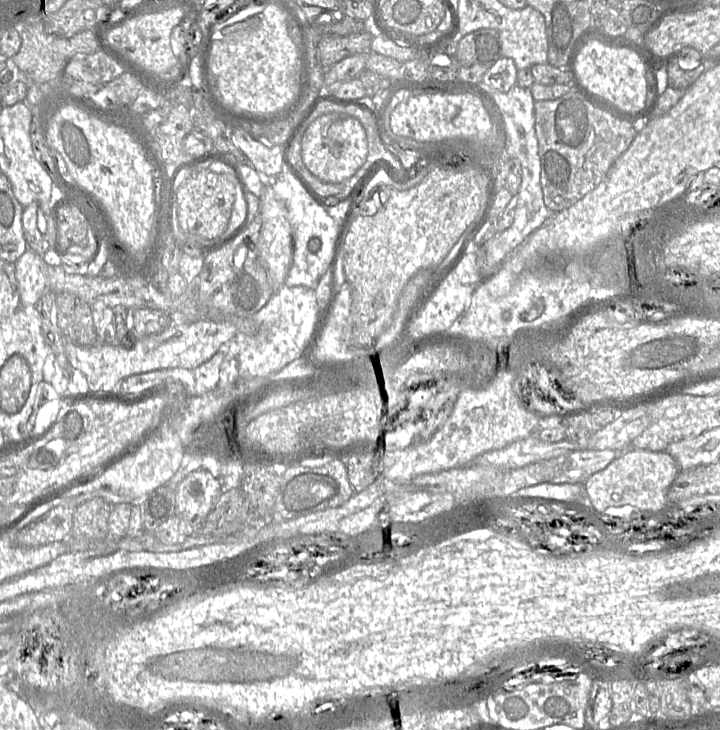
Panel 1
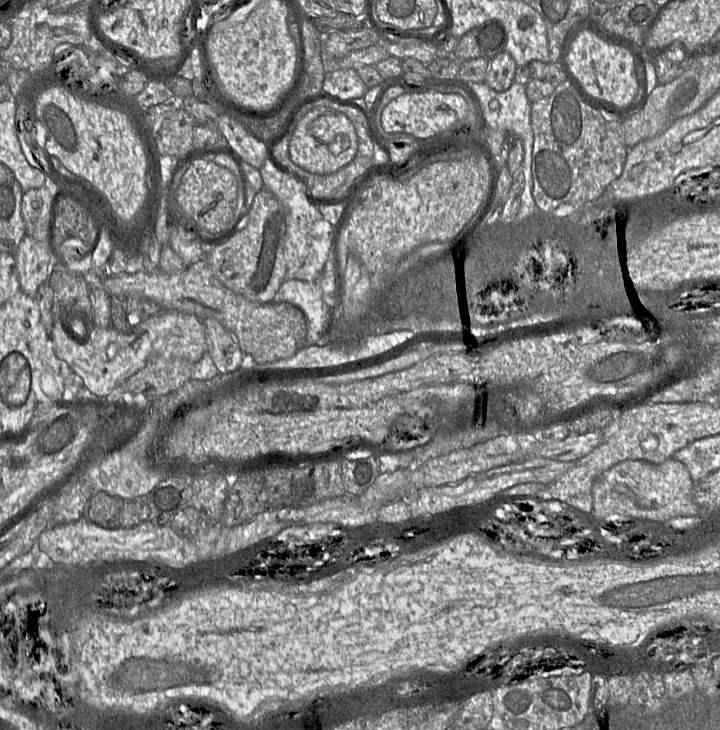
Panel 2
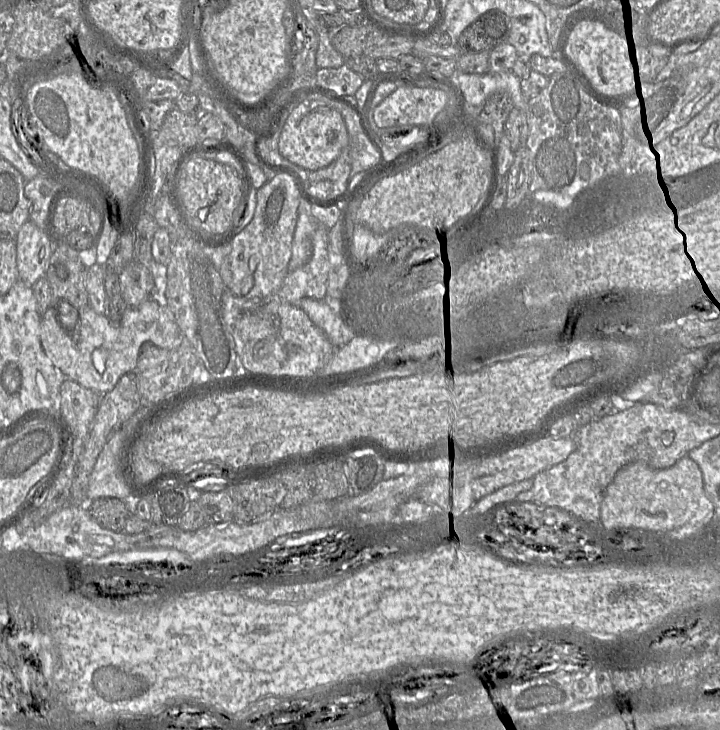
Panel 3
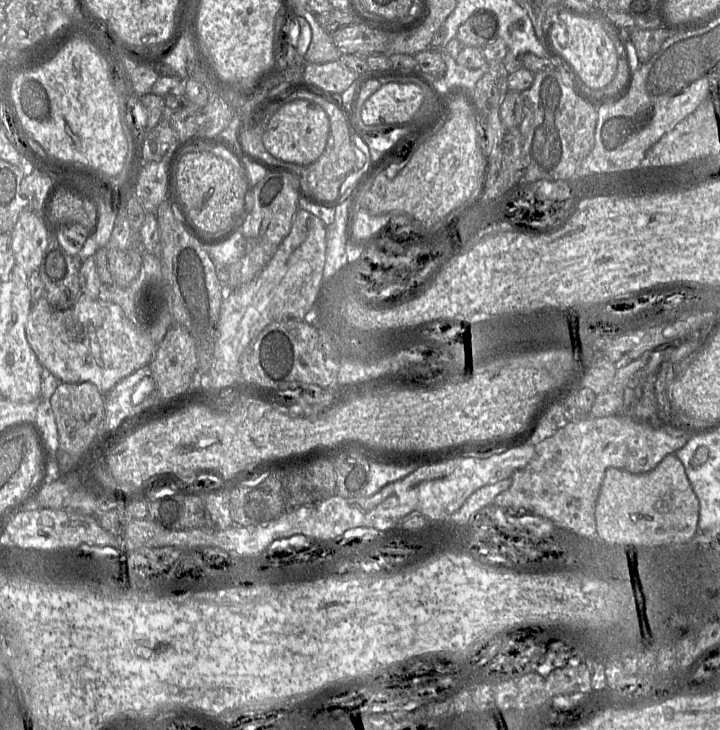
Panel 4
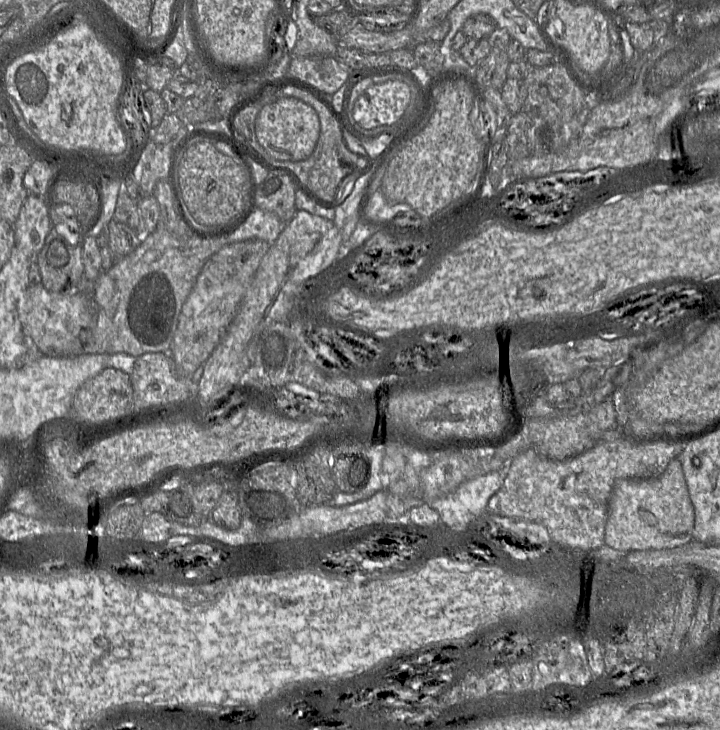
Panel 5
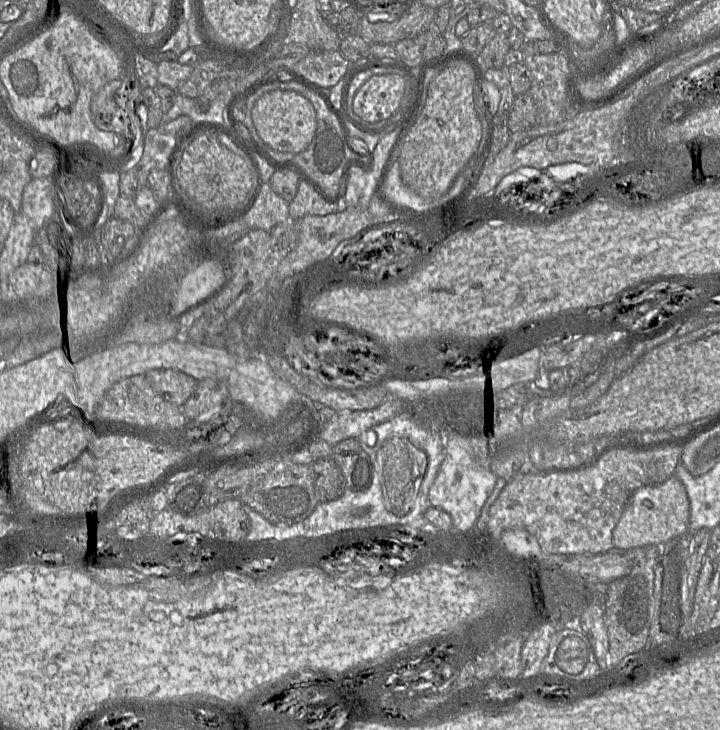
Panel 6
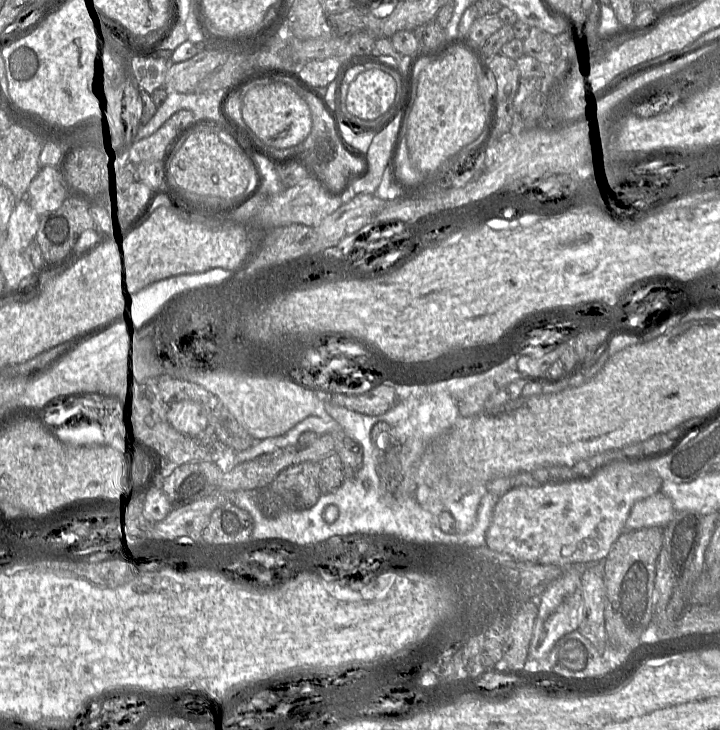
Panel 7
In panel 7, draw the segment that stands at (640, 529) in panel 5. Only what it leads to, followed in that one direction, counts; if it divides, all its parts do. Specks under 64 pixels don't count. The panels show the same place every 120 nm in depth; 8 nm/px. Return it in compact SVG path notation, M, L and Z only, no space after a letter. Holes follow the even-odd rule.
M658 492L646 499L637 501L626 520L624 531L641 528L665 527L674 517L672 501Z

